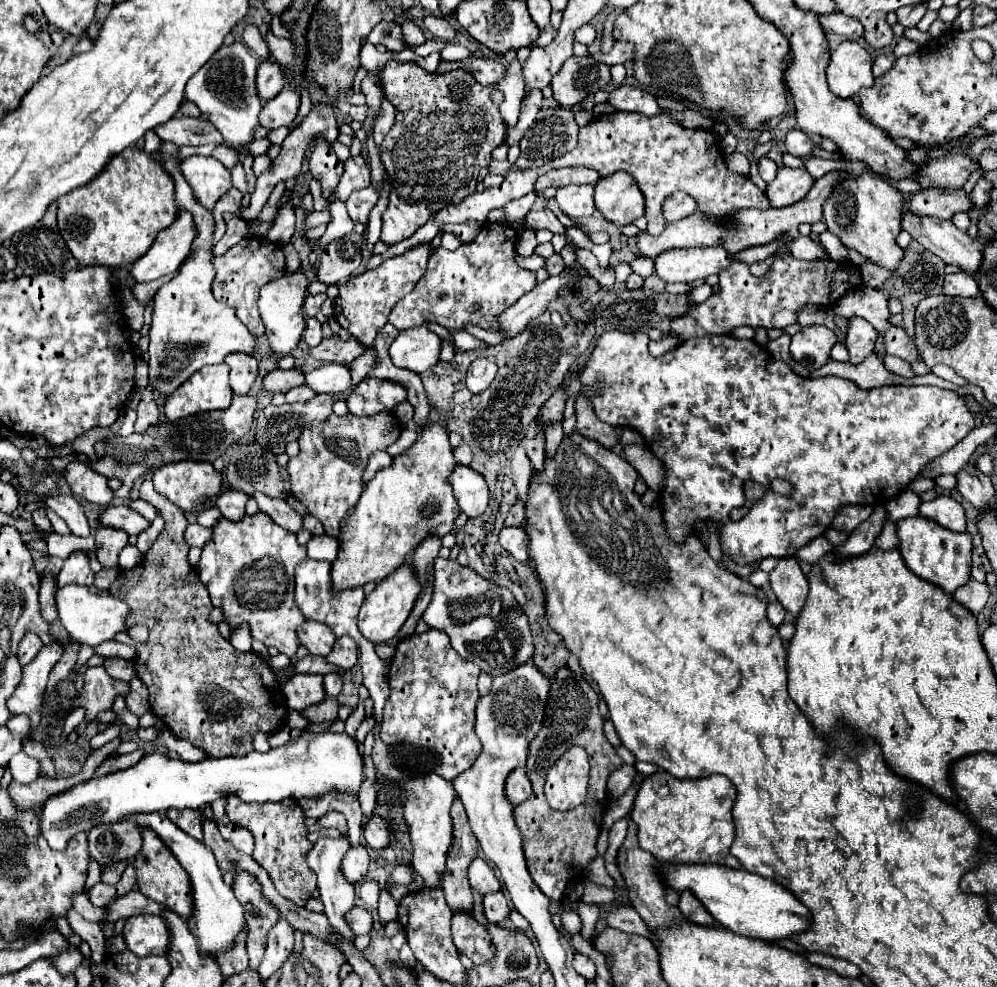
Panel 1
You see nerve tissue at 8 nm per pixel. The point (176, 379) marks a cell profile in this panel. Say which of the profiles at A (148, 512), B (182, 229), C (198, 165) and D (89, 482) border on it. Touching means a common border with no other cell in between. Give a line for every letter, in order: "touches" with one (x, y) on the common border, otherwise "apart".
A: apart
B: touches (192, 239)
C: touches (192, 188)
D: apart

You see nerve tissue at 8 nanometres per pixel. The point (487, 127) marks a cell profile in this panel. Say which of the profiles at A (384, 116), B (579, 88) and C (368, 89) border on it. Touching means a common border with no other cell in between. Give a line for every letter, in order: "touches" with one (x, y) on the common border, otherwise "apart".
A: touches (391, 102)
B: apart
C: touches (380, 85)

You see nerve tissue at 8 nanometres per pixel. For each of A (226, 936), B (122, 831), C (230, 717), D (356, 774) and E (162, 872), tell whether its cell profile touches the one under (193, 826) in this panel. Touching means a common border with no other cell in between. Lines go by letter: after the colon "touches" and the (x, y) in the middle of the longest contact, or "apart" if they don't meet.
A: touches (181, 828)
B: apart
C: apart
D: touches (183, 809)
E: apart

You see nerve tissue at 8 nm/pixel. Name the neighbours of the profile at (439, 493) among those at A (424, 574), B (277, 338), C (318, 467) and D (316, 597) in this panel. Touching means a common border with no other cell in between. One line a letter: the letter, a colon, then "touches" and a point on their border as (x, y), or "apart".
A: touches (423, 540)
B: apart
C: touches (349, 509)
D: touches (331, 583)

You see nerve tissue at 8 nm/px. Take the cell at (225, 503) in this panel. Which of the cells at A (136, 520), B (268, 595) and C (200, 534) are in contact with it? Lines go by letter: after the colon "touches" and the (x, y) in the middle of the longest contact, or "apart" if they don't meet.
A: apart
B: touches (231, 520)
C: apart

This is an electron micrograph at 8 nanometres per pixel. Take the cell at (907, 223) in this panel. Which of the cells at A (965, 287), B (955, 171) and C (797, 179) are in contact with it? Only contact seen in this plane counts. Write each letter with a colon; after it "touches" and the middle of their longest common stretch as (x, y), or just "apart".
A: touches (967, 273)
B: apart
C: apart

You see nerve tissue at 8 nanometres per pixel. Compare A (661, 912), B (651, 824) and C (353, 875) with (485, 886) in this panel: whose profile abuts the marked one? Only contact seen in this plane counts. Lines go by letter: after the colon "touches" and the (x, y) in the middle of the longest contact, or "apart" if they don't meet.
A: apart
B: apart
C: apart

